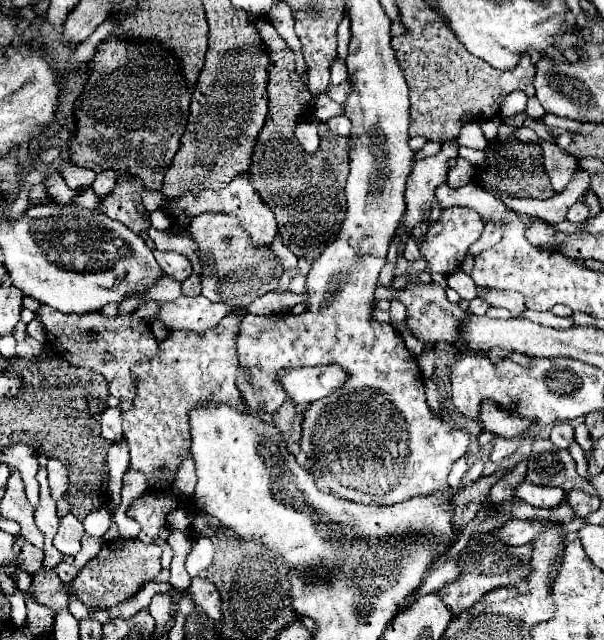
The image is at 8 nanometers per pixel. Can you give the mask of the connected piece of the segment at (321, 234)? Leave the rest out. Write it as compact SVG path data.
M254 20L254 24L258 26L258 34L260 34L260 38L266 40L266 48L268 48L270 64L268 64L266 92L270 98L268 98L266 122L264 122L262 130L258 132L256 146L252 148L252 162L250 162L250 168L246 174L250 174L252 186L256 192L260 192L260 198L264 200L264 204L268 208L272 208L276 222L278 222L278 232L284 236L282 242L298 258L306 258L306 260L314 262L322 254L326 244L330 244L330 240L334 240L334 236L340 232L340 226L342 226L342 220L346 214L344 186L346 186L346 178L348 178L348 142L346 142L346 138L332 132L324 122L320 122L318 124L320 148L314 154L308 154L302 150L302 146L294 138L294 128L312 116L312 104L300 102L300 90L306 88L306 80L296 72L294 52L288 48L284 38L278 36L274 26L268 20Z

